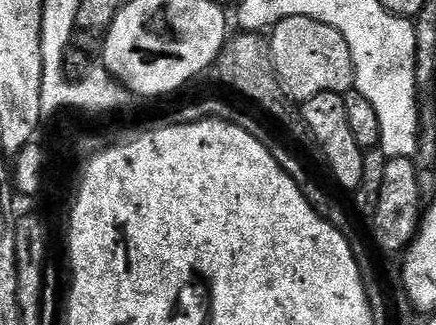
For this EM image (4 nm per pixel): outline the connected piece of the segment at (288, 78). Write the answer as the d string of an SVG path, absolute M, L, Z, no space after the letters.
M287 17L281 19L273 28L267 39L268 58L271 60L271 70L281 83L286 100L294 104L306 103L318 93L335 93L344 95L355 87L355 65L351 61L351 49L347 41L343 41L343 33L339 29L331 29L331 25L323 25L323 21L315 21L311 17Z

